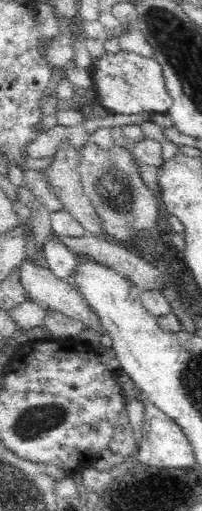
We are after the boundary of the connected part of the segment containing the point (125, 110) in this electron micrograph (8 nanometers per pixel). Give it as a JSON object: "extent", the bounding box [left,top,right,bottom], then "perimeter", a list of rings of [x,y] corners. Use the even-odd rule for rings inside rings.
{"extent":[91,50,173,115],"perimeter":[[[119,50],[118,53],[105,52],[91,65],[92,80],[101,107],[121,115],[135,115],[148,111],[167,113],[173,100],[165,87],[160,63],[153,57],[143,57],[135,53]]]}

